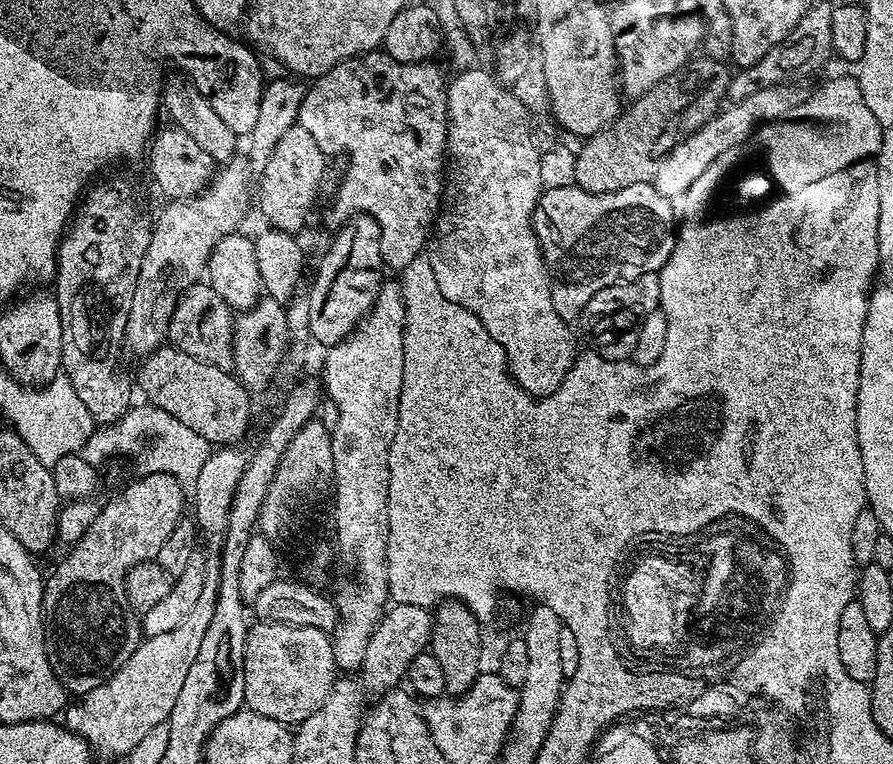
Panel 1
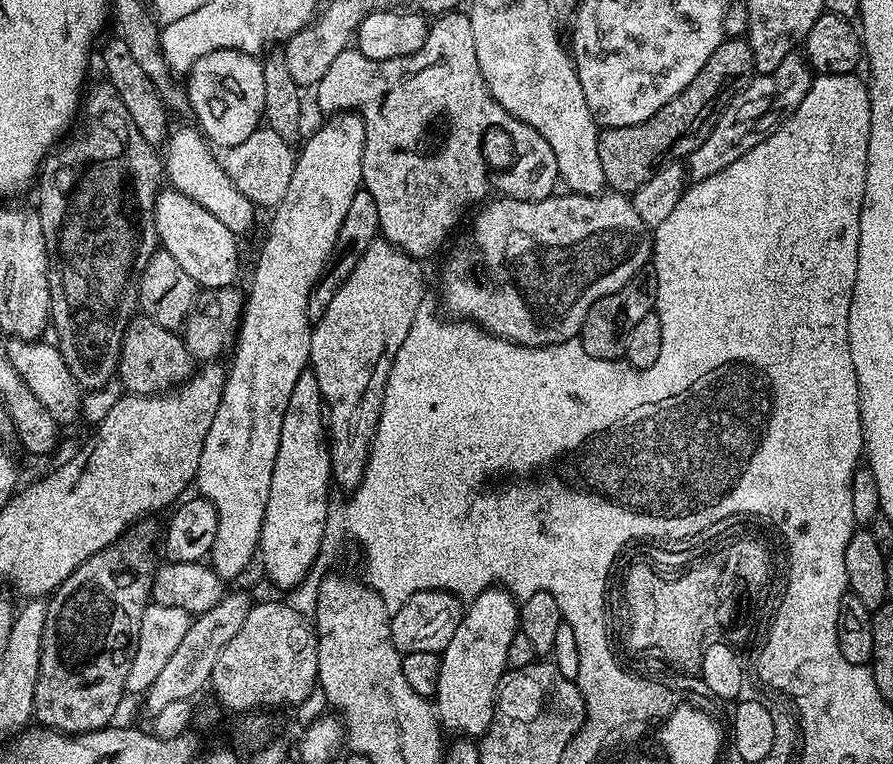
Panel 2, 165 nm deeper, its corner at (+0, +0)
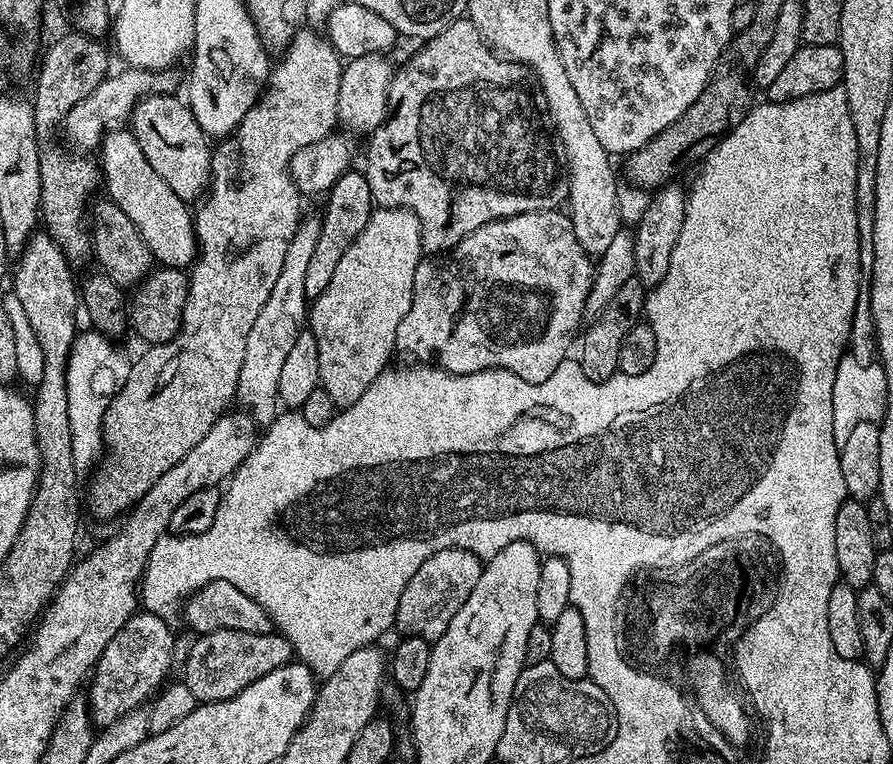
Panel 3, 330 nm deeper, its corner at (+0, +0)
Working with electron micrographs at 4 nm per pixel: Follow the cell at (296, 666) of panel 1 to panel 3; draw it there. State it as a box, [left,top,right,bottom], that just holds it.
[182,630,294,704]

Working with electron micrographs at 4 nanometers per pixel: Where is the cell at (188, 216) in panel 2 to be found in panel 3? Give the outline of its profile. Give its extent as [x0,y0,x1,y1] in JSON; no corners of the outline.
[98,130,198,269]

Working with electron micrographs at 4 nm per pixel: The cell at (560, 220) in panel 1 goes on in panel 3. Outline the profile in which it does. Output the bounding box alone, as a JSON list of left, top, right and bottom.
[396,210,594,382]

